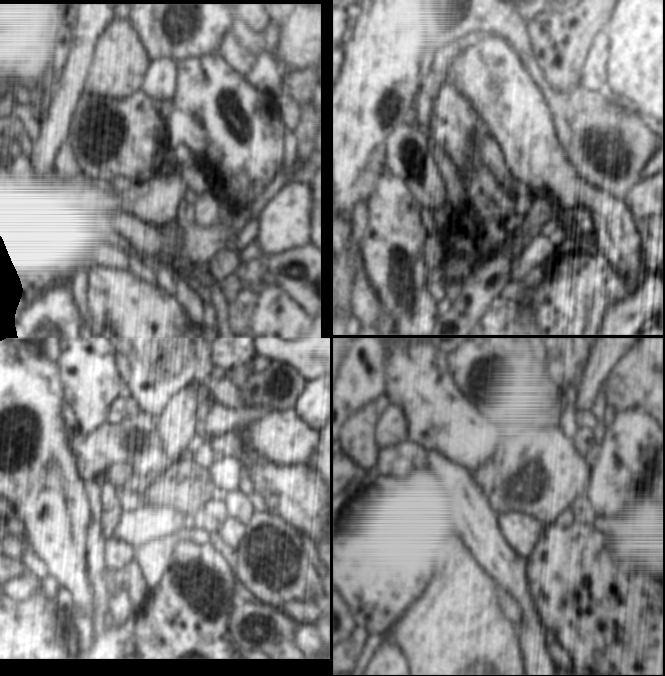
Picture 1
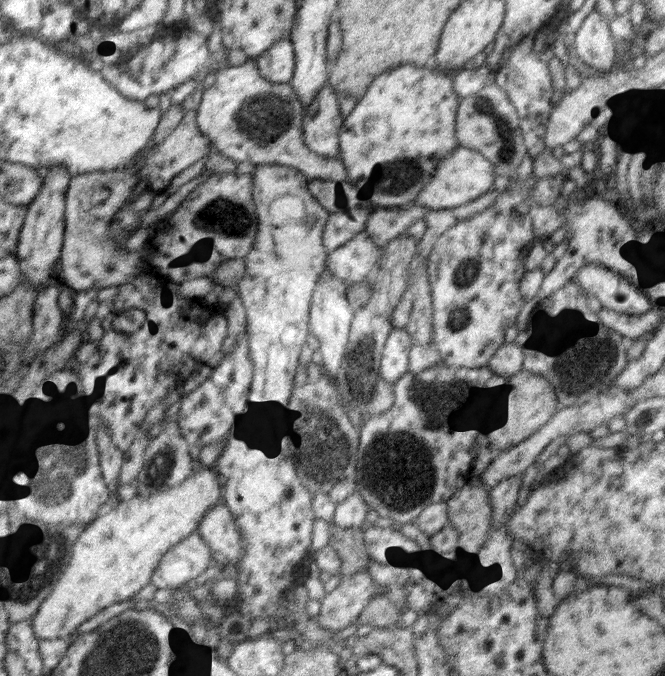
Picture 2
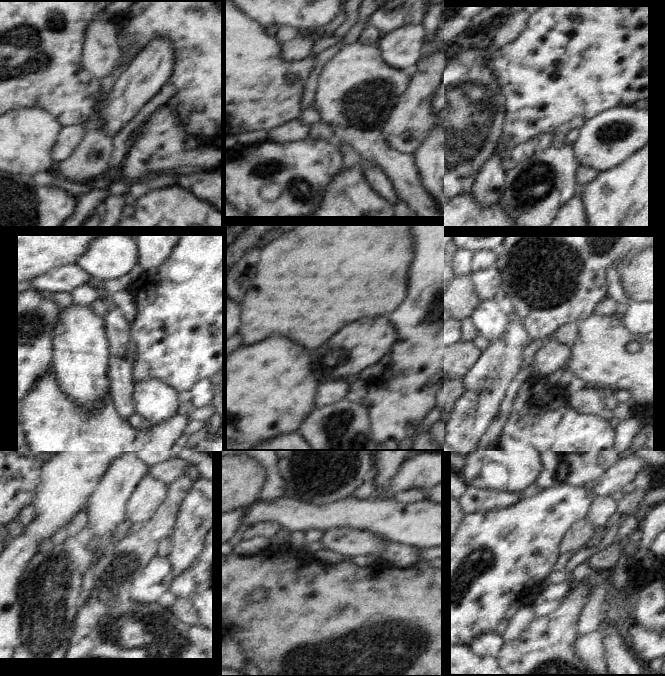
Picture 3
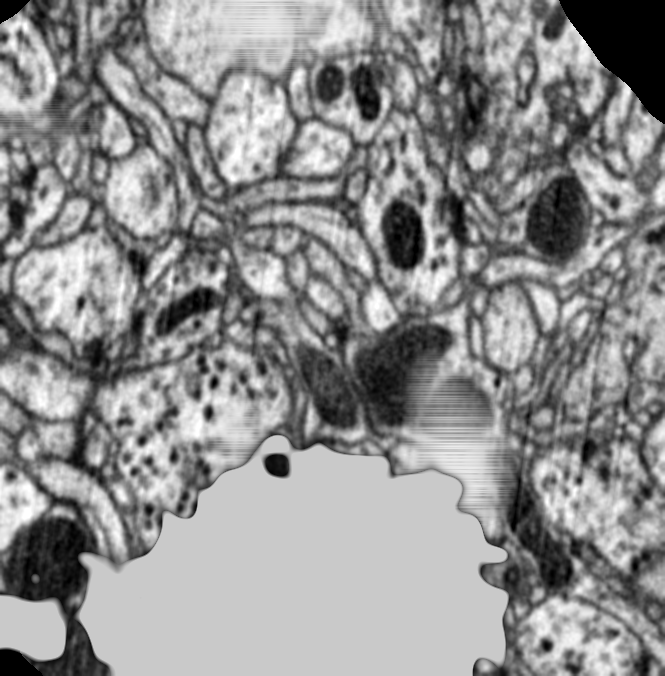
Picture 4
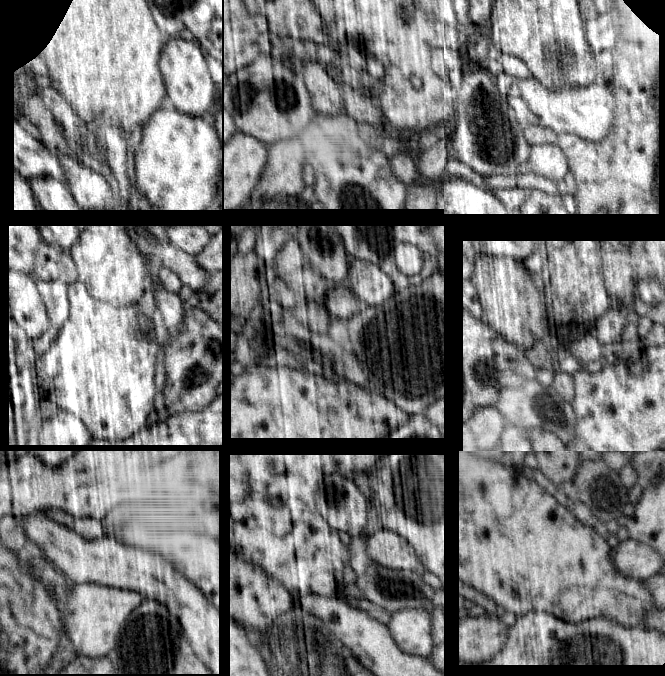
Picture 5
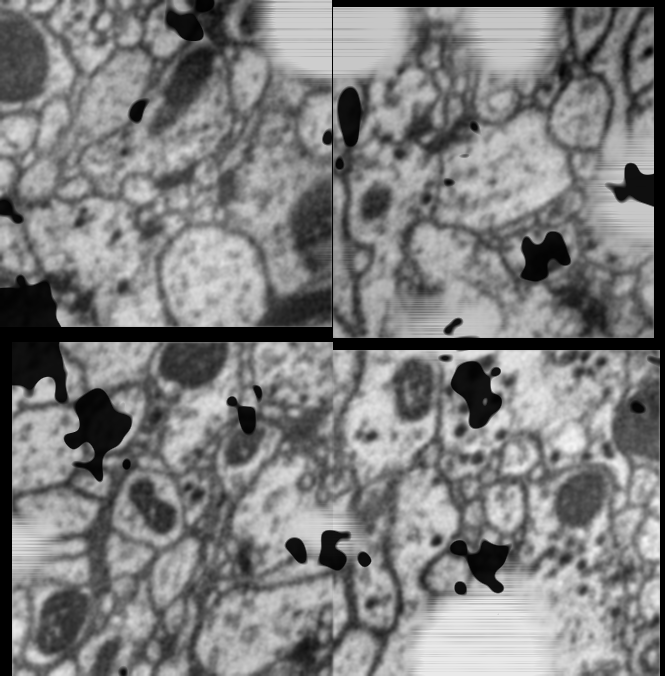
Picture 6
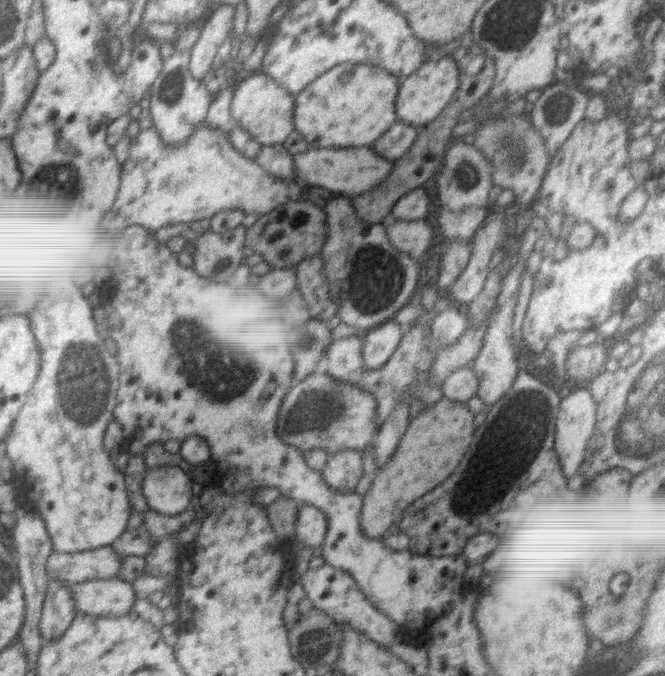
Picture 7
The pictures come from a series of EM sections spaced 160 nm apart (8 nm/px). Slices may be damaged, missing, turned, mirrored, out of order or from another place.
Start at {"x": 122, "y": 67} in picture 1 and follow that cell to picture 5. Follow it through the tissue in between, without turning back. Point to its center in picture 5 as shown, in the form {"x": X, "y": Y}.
{"x": 510, "y": 298}

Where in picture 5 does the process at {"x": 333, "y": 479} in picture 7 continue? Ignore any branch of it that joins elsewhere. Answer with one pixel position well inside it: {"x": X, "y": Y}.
{"x": 488, "y": 424}

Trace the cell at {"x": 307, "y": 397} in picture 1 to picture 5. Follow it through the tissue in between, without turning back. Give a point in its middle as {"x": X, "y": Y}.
{"x": 412, "y": 630}

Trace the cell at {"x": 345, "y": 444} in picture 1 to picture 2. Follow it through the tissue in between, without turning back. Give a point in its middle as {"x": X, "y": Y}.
{"x": 352, "y": 262}

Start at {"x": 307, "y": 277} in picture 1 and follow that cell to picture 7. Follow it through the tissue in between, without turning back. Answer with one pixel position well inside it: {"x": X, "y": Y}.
{"x": 465, "y": 178}

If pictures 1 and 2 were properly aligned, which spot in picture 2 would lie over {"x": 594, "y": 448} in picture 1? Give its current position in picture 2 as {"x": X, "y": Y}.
{"x": 173, "y": 99}

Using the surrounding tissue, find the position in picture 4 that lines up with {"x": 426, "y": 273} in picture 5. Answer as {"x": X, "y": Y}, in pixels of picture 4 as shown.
{"x": 430, "y": 321}

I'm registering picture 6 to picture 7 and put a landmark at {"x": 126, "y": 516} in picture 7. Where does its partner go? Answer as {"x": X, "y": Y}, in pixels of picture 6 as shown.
{"x": 453, "y": 528}

